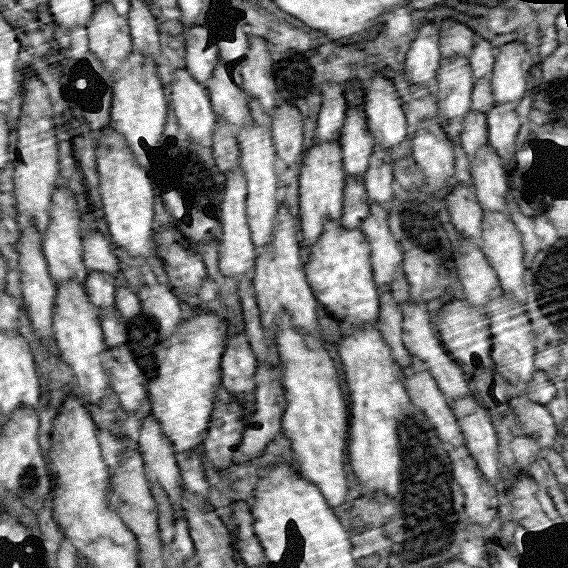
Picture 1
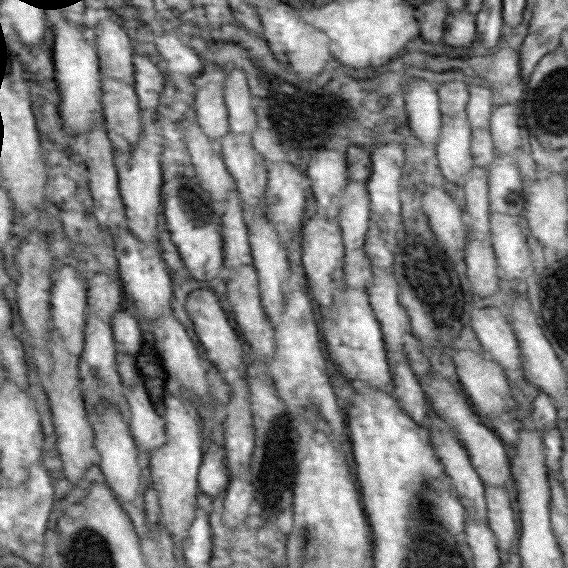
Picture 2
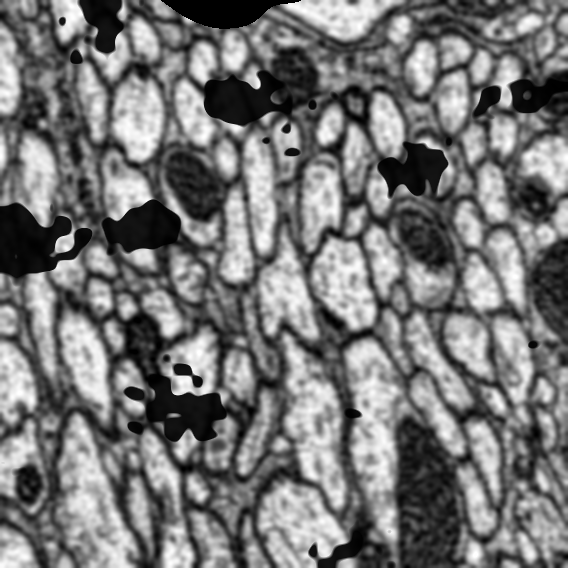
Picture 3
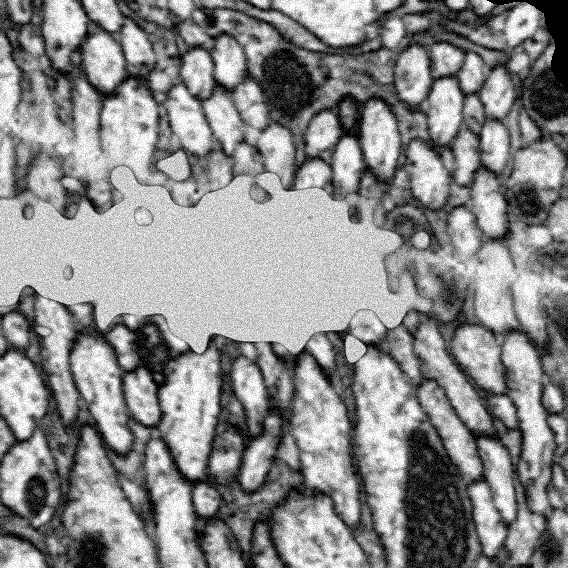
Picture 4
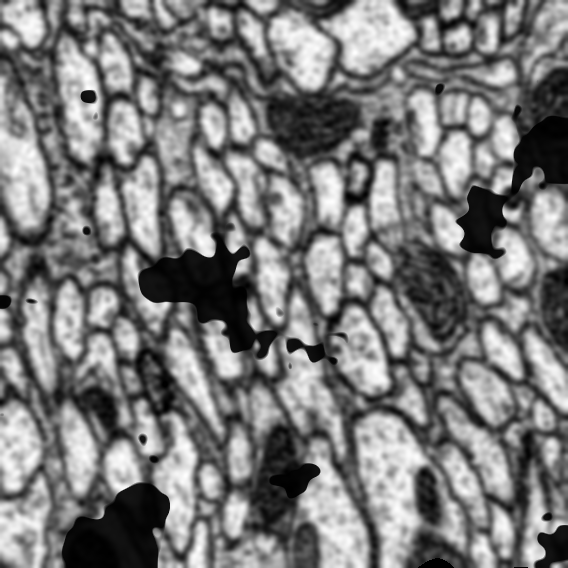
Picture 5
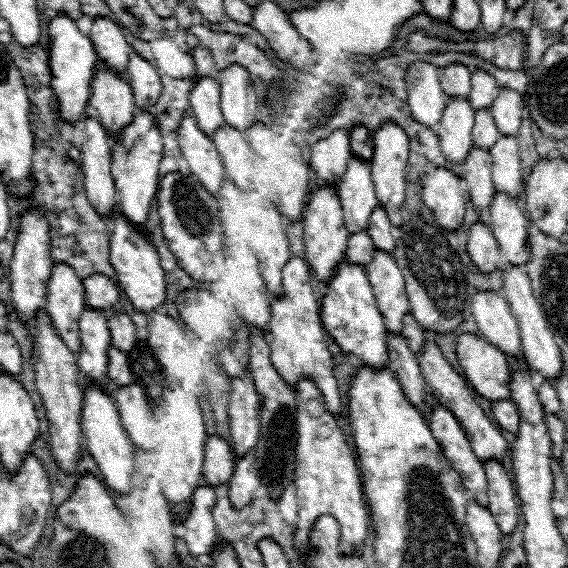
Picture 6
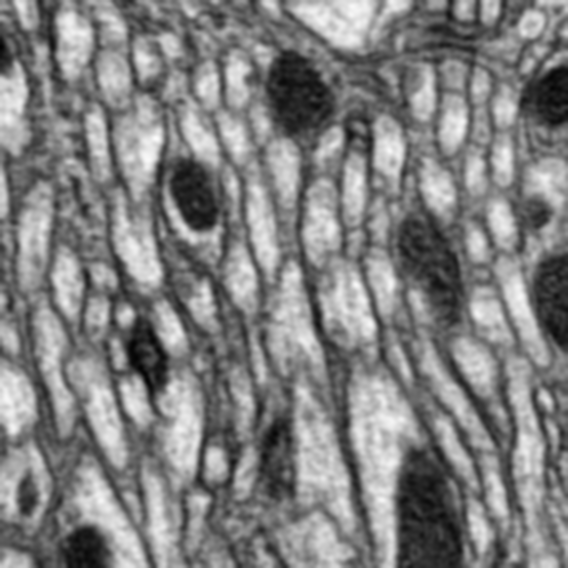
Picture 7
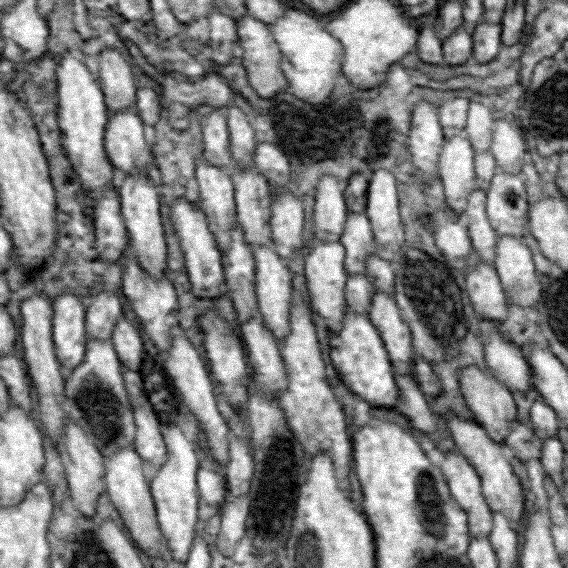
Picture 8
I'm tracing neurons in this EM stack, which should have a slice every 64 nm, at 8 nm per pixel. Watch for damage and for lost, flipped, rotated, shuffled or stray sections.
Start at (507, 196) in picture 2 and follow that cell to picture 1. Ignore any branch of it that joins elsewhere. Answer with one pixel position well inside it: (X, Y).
(504, 122)

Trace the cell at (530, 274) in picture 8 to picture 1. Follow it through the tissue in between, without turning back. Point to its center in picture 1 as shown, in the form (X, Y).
(489, 181)

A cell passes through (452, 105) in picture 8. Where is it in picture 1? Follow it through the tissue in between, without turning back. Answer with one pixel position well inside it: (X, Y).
(456, 39)

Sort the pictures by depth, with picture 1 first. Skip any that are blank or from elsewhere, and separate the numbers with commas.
1, 3, 4, 7, 6, 2, 5, 8

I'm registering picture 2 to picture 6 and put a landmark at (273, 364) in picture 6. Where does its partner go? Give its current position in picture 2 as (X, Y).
(270, 371)

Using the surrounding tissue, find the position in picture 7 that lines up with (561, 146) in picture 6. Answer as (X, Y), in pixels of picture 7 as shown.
(558, 153)

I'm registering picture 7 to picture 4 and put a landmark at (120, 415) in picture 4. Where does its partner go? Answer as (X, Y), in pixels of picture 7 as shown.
(112, 413)

